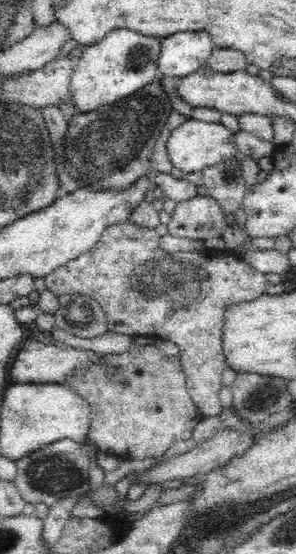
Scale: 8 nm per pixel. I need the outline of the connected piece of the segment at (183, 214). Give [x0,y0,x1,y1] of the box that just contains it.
[169,195,228,241]

